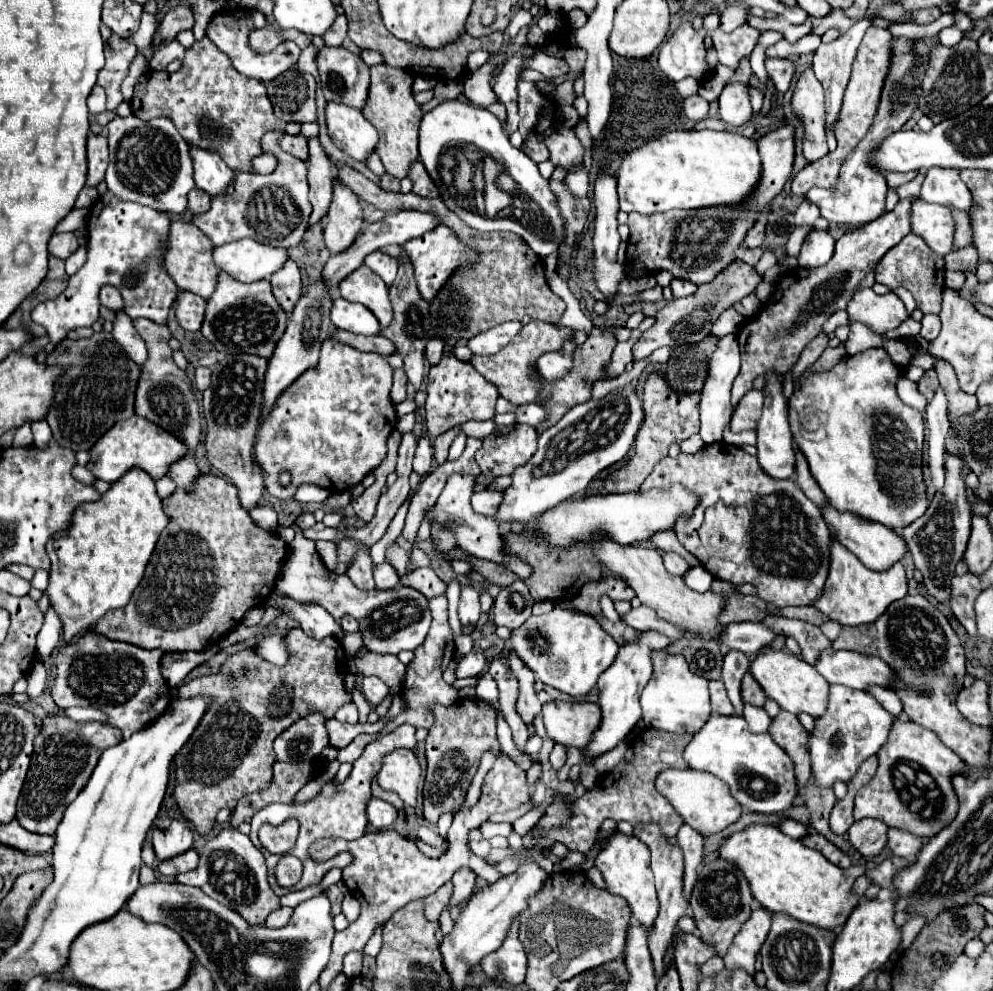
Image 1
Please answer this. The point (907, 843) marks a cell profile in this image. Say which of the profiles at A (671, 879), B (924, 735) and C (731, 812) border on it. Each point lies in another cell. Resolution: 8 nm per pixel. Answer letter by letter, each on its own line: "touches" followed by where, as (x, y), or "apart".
A: apart
B: touches (908, 832)
C: apart

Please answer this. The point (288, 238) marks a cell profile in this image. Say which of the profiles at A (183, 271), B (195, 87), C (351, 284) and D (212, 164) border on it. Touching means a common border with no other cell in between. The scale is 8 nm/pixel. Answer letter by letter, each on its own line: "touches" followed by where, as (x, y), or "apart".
A: touches (204, 233)
B: touches (267, 132)
C: apart
D: touches (219, 195)

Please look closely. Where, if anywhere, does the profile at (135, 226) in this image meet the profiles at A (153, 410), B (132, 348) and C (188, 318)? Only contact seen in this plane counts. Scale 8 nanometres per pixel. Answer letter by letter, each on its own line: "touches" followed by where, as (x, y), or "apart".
A: touches (151, 320)
B: touches (128, 315)
C: touches (176, 299)

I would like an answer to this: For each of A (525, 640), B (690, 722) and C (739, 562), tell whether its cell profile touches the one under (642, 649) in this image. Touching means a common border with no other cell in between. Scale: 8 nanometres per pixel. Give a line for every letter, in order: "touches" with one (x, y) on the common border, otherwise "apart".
A: touches (607, 666)
B: touches (648, 680)
C: apart

